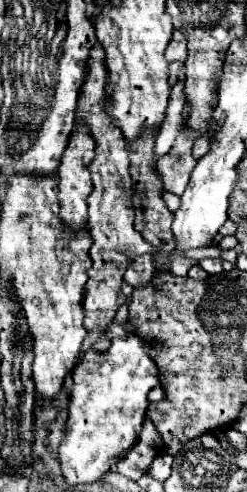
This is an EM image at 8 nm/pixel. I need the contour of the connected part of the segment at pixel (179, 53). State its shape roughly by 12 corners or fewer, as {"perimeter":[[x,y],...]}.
{"perimeter":[[174,30],[172,42],[166,48],[166,58],[184,62],[184,36]]}

